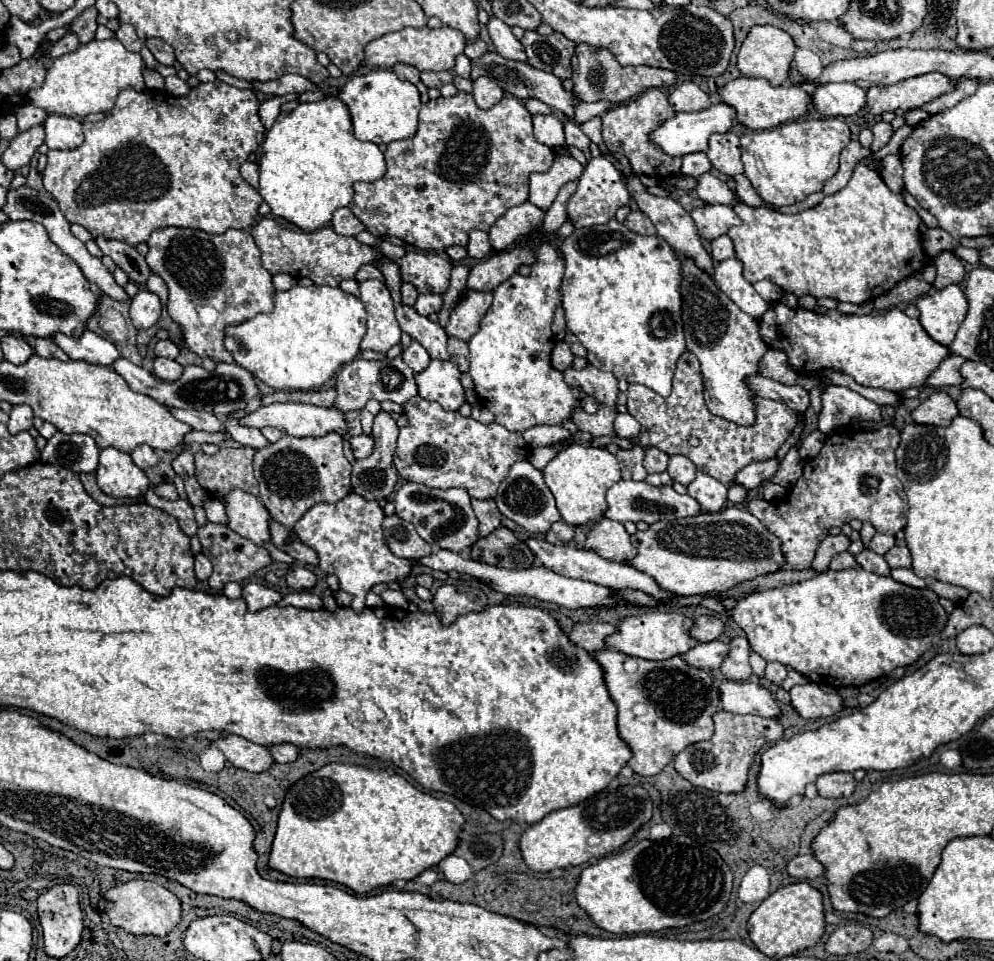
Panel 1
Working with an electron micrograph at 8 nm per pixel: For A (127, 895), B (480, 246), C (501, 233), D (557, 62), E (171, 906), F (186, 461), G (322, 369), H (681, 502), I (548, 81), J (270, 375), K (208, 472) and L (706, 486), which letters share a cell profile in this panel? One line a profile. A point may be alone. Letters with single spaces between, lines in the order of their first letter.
A E
B
C
D
F
G J
H
I
K
L

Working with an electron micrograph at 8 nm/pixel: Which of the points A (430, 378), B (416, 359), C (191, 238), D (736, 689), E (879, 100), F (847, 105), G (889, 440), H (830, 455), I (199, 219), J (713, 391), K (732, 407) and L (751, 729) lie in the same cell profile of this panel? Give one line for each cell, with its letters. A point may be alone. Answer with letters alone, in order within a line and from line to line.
A
B
C
D
E
F
G H
I
J K
L

